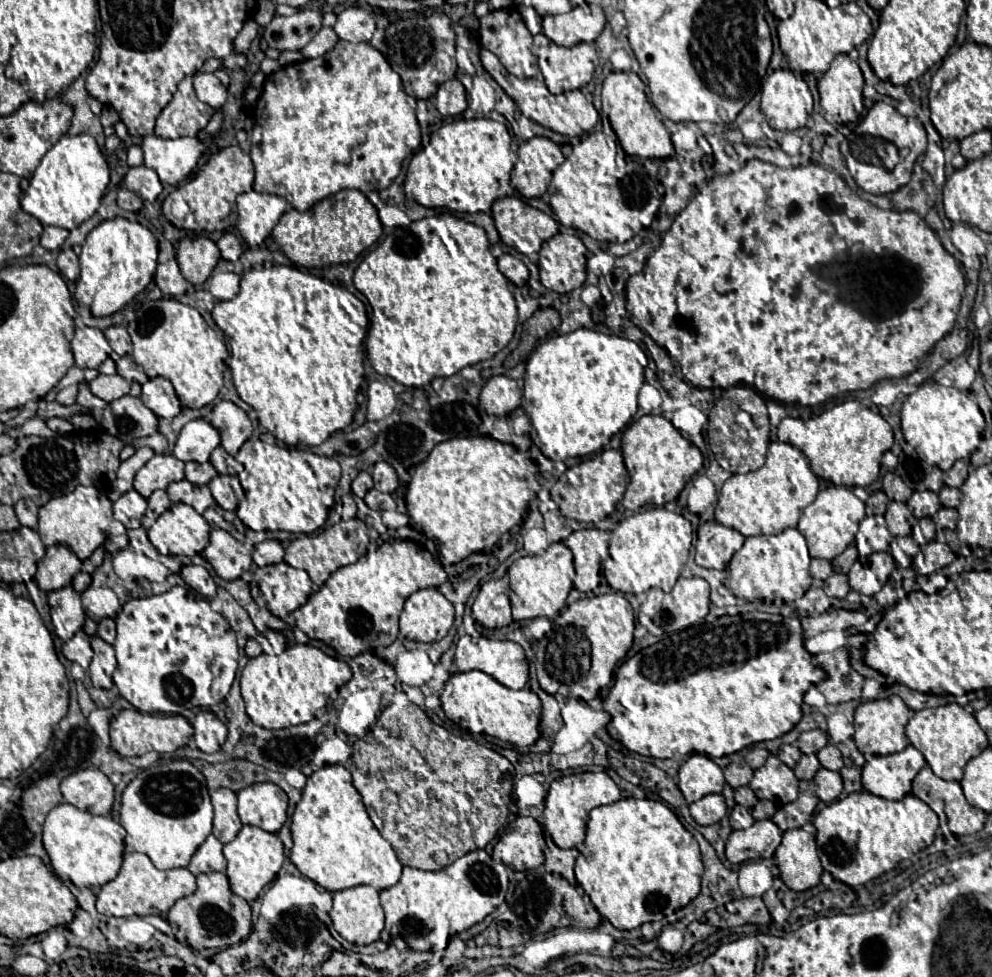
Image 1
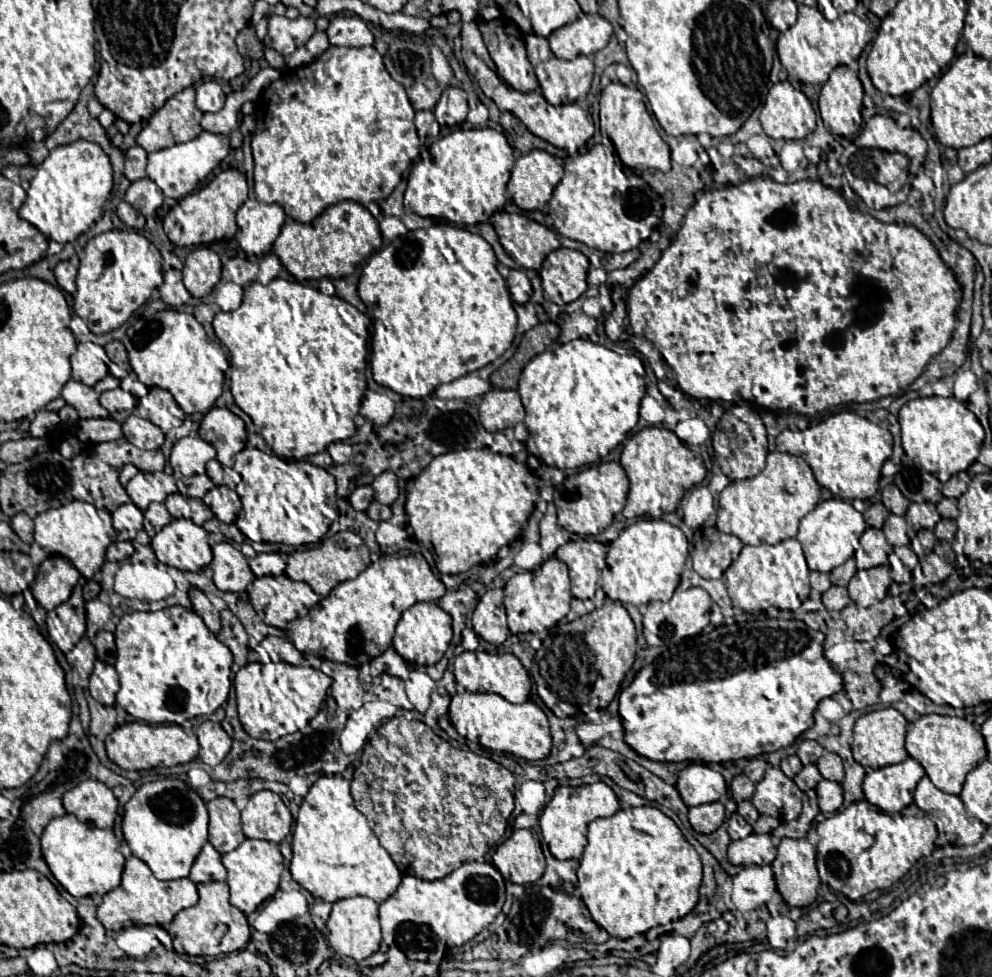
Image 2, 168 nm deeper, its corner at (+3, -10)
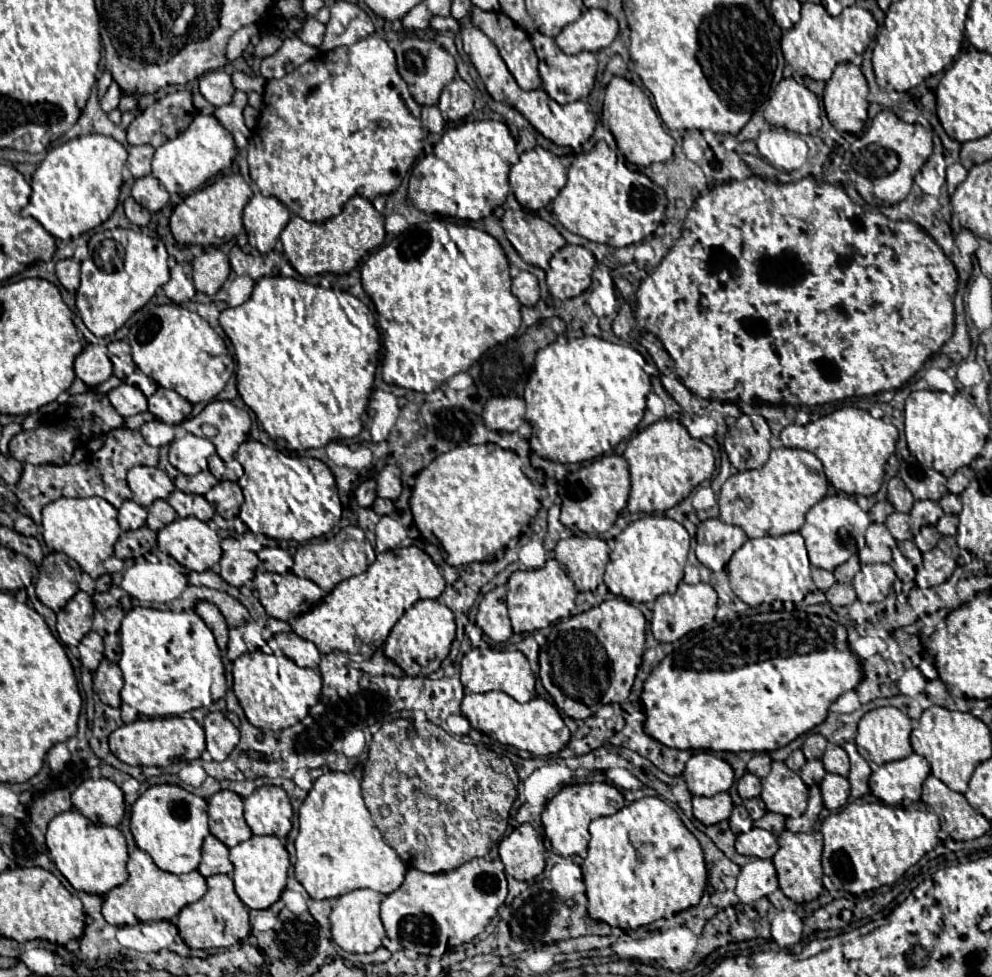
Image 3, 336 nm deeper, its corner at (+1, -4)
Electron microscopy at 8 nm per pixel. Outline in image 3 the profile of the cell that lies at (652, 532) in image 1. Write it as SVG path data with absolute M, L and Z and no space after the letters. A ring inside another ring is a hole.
M644 515L632 521L616 539L606 565L606 587L628 601L652 603L662 593L674 593L684 575L684 565L690 549L690 535L674 519L664 515Z

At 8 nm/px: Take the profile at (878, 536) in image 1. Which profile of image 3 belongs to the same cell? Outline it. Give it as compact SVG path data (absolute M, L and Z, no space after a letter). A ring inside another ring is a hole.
M872 523L866 531L865 541L865 547L858 552L861 565L892 561L890 545L897 542L884 524Z

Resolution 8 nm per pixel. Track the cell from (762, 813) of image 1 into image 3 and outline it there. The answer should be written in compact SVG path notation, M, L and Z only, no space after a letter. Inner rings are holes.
M768 811L768 813L766 813L762 819L758 819L754 825L756 825L756 827L762 827L762 829L766 829L766 831L772 831L772 833L782 833L782 831L784 831L784 821L786 821L784 815Z

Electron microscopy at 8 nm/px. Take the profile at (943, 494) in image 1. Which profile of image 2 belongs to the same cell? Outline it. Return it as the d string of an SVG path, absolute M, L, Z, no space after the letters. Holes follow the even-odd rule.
M942 499L938 505L938 513L944 517L944 519L956 519L958 517L958 507L956 507L956 499Z

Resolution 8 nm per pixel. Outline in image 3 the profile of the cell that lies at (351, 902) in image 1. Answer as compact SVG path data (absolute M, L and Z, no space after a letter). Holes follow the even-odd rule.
M356 889L346 895L340 895L334 901L332 913L330 913L330 925L332 925L332 941L340 945L348 953L372 953L382 945L384 939L384 927L380 921L380 903L382 895L372 889Z

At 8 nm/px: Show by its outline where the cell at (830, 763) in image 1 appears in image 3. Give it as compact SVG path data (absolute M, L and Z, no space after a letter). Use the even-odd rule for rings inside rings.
M828 745L828 749L824 751L824 757L822 757L822 763L826 767L828 773L836 773L836 775L842 775L846 777L848 771L850 771L850 765L848 765L848 755L842 747L838 745Z

